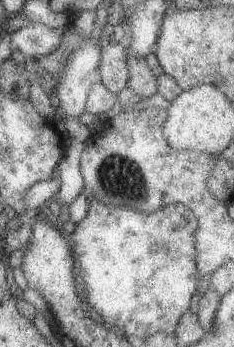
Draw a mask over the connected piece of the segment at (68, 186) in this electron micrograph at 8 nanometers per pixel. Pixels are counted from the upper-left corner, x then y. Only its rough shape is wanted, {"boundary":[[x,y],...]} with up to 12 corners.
{"boundary":[[69,137],[57,165],[55,199],[69,205],[83,190],[79,155],[85,141]]}

